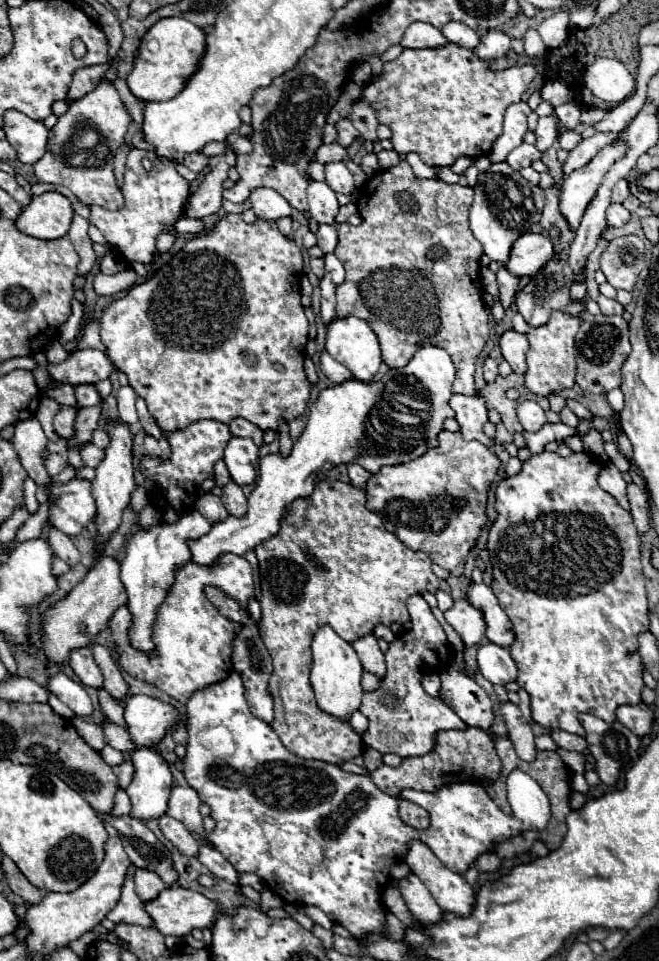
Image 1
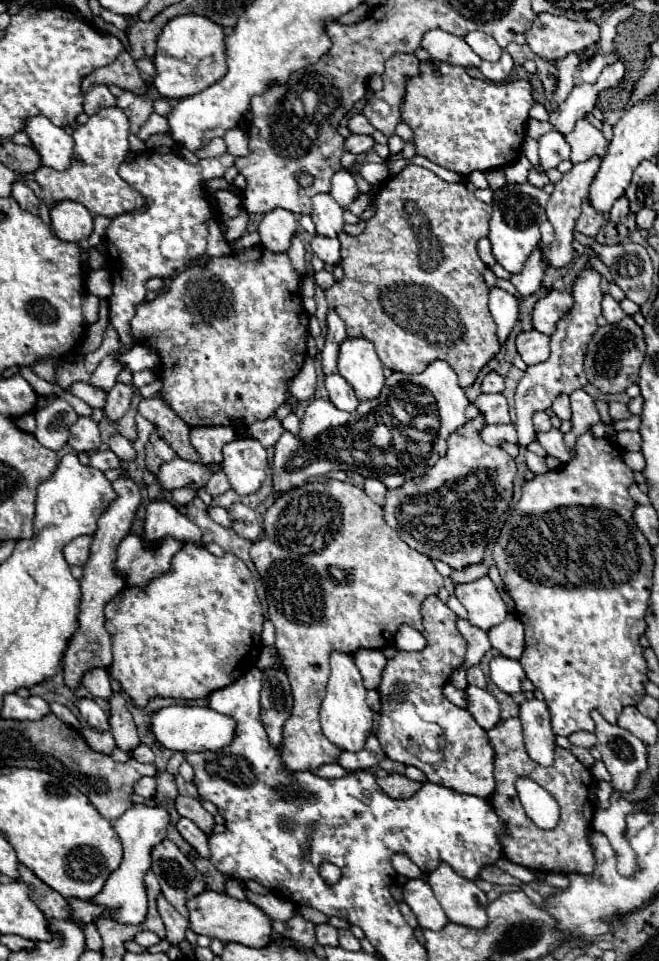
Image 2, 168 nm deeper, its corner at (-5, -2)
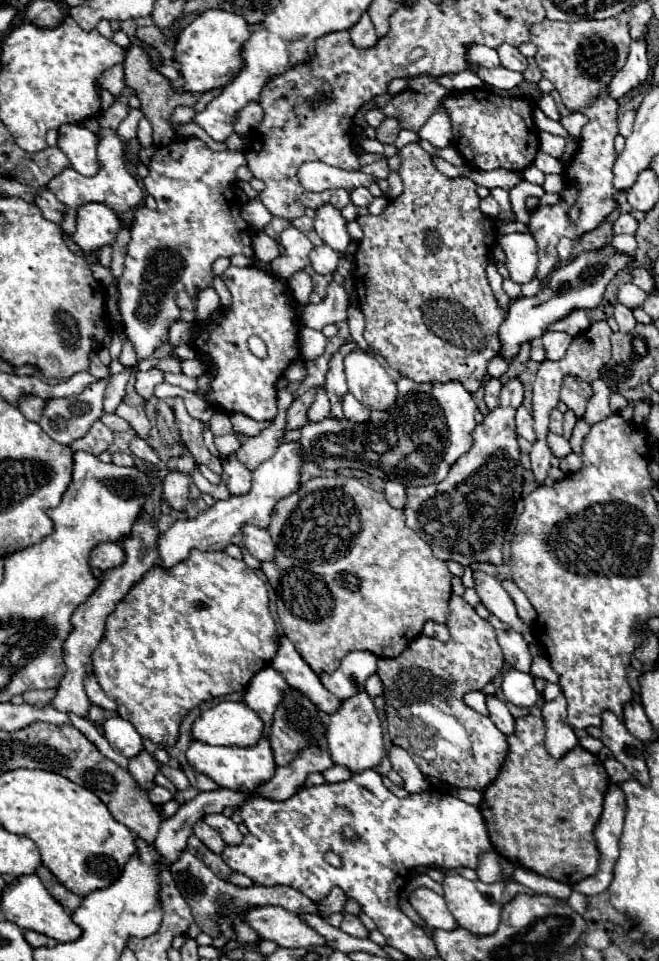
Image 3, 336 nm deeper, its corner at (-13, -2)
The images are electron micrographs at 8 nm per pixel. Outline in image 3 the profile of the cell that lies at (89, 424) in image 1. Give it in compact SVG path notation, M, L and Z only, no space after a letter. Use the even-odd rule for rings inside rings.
M152 368L152 370L148 370L148 372L138 372L136 390L138 390L138 394L140 394L144 400L148 400L148 398L152 396L154 388L156 388L158 384L162 384L162 382L164 382L164 372L158 370L158 368Z

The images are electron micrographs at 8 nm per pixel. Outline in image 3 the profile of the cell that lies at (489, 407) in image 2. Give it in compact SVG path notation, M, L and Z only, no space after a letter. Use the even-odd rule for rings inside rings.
M520 406L518 412L516 412L516 430L528 442L536 442L536 432L534 432L534 426L532 424L534 424L532 414L524 406Z

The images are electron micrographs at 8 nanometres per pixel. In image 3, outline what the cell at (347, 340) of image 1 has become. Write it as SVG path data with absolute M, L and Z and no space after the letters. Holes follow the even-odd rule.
M350 352L344 358L348 392L370 410L386 410L396 402L396 384L386 368L366 352Z

